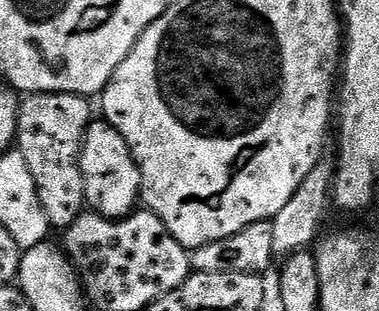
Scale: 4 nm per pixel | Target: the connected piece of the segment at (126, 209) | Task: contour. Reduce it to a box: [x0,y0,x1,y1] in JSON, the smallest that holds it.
[80,121,140,219]

